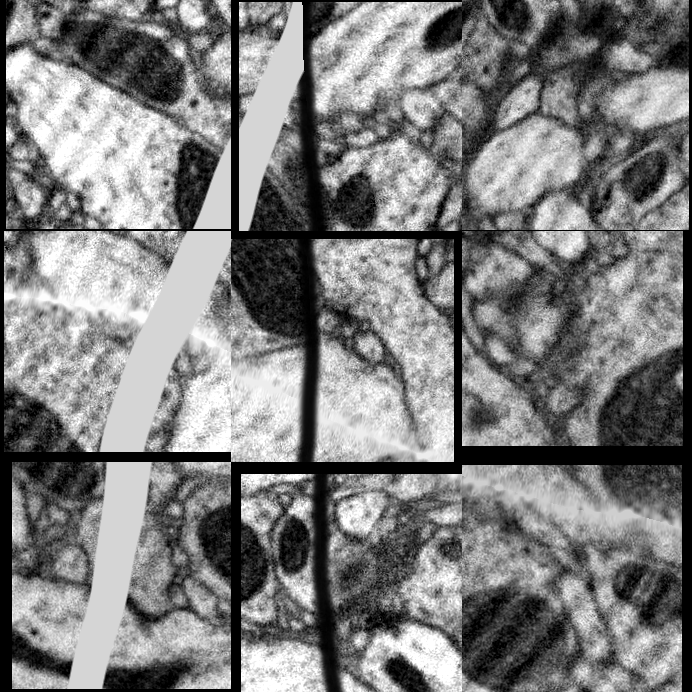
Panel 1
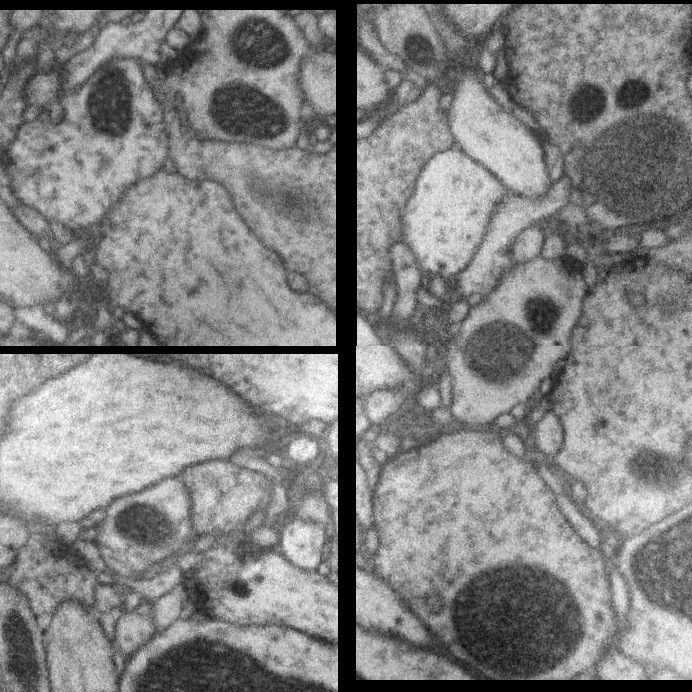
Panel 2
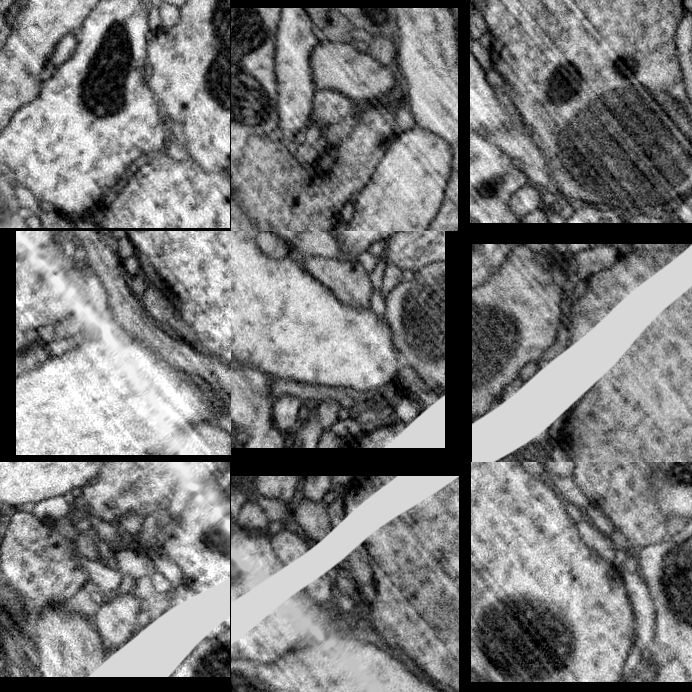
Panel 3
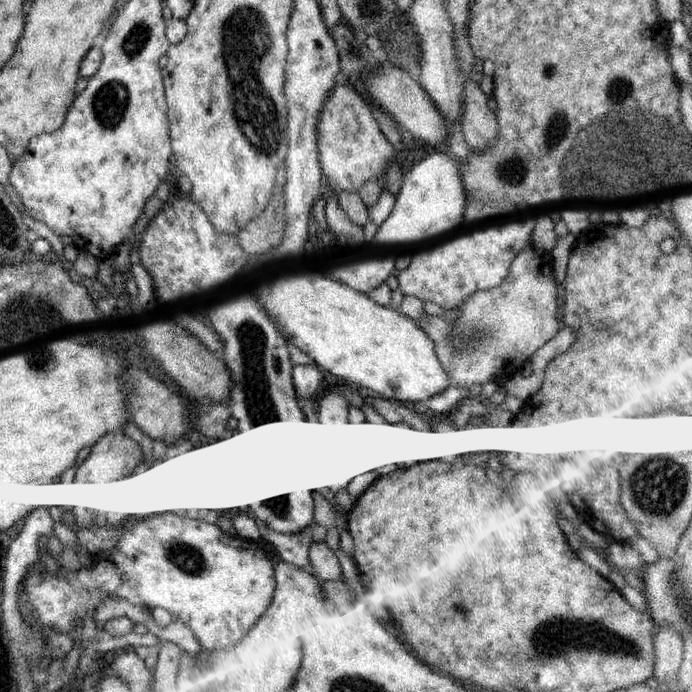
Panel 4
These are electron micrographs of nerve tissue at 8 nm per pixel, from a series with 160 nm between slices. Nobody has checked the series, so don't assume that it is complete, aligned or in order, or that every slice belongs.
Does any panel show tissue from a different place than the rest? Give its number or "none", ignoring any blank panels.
none

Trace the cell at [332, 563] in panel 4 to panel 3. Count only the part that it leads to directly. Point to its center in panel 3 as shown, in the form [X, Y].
[311, 518]

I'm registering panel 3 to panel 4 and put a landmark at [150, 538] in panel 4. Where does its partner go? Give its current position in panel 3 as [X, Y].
[155, 509]

